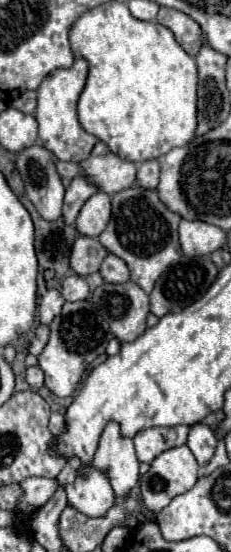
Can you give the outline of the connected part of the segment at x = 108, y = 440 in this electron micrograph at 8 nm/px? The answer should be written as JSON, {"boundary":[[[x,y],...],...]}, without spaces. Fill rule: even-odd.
{"boundary":[[[107,423],[93,465],[107,471],[111,487],[117,497],[125,497],[139,481],[139,461],[133,449],[133,439],[123,437],[119,423]]]}

